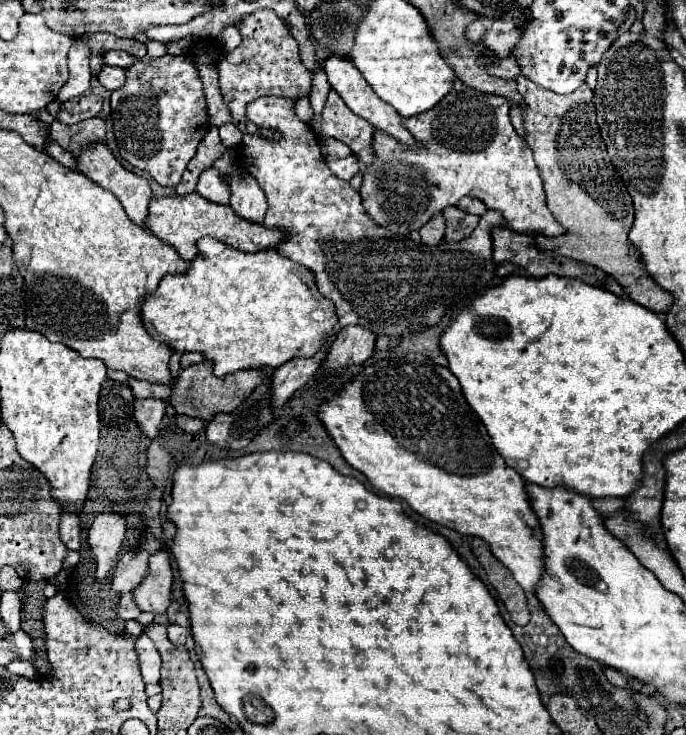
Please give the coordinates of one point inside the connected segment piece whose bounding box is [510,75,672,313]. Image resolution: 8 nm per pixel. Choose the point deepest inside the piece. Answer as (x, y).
(561, 130)

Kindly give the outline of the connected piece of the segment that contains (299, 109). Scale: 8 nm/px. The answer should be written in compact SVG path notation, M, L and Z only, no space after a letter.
M302 97L302 99L298 99L296 101L296 115L304 121L304 123L308 123L310 119L312 119L312 105L310 105L310 99L308 97Z

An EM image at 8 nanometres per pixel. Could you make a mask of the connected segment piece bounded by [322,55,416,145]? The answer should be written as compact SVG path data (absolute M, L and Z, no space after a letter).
M330 55L324 63L322 63L326 75L328 75L328 83L334 91L338 91L338 95L342 97L342 101L350 107L352 113L356 113L358 117L366 119L370 125L386 131L388 135L392 135L394 139L398 139L400 143L404 145L416 145L414 143L414 137L410 135L410 131L406 131L406 127L402 127L402 117L386 103L382 101L374 91L372 87L362 79L362 75L358 75L358 69L354 67L354 63L350 63L346 57L340 57L340 55Z

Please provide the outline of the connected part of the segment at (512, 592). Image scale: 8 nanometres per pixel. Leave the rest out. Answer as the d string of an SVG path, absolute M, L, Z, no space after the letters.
M476 537L476 539L472 539L470 547L472 547L474 557L484 567L484 571L488 575L488 581L492 583L492 587L498 593L498 597L506 605L512 621L516 625L526 625L528 619L530 619L530 611L528 611L528 605L526 605L526 593L522 591L522 587L518 587L518 583L514 581L510 571L506 567L502 567L502 563L494 561L486 541Z

